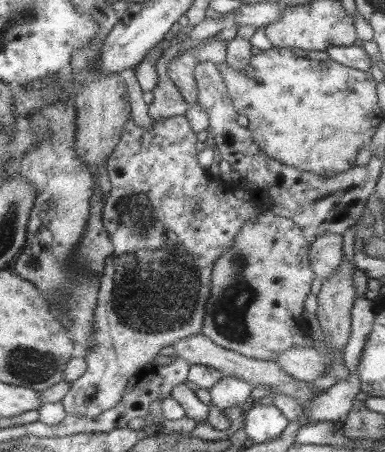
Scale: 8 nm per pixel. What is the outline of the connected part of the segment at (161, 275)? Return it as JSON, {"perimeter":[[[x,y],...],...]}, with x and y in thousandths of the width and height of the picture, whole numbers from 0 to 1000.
{"perimeter":[[[478,254],[447,257],[421,268],[395,268],[392,290],[358,281],[343,265],[343,257],[338,257],[338,263],[322,277],[301,332],[278,347],[281,363],[275,374],[291,416],[268,456],[265,487],[288,538],[296,542],[296,553],[288,566],[273,575],[273,591],[257,617],[262,626],[244,697],[247,732],[236,735],[236,770],[223,774],[223,788],[218,790],[218,796],[226,801],[226,819],[213,825],[210,834],[203,834],[203,841],[184,845],[187,858],[182,867],[158,885],[174,916],[249,925],[257,916],[275,912],[275,907],[296,903],[319,878],[322,861],[338,836],[371,812],[392,808],[413,788],[413,779],[426,765],[449,765],[465,752],[522,735],[535,695],[535,670],[548,648],[548,611],[558,575],[608,540],[608,529],[623,515],[629,498],[639,498],[639,489],[655,489],[660,480],[670,480],[665,447],[655,440],[634,445],[631,440],[610,438],[600,429],[603,412],[595,405],[582,403],[574,394],[553,394],[543,387],[538,374],[522,372],[512,352],[517,336],[509,332],[514,314],[509,301],[512,296],[504,294]]]}

